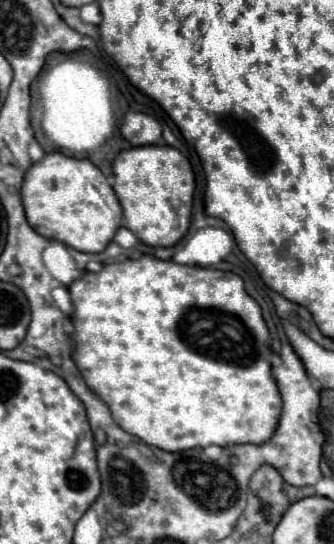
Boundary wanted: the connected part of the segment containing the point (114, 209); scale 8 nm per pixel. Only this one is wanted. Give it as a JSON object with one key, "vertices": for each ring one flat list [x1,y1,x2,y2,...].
{"vertices":[[58,151,30,165,20,195,26,219,40,235,84,253,104,251,122,221,122,207,102,171,88,159,74,159]]}

